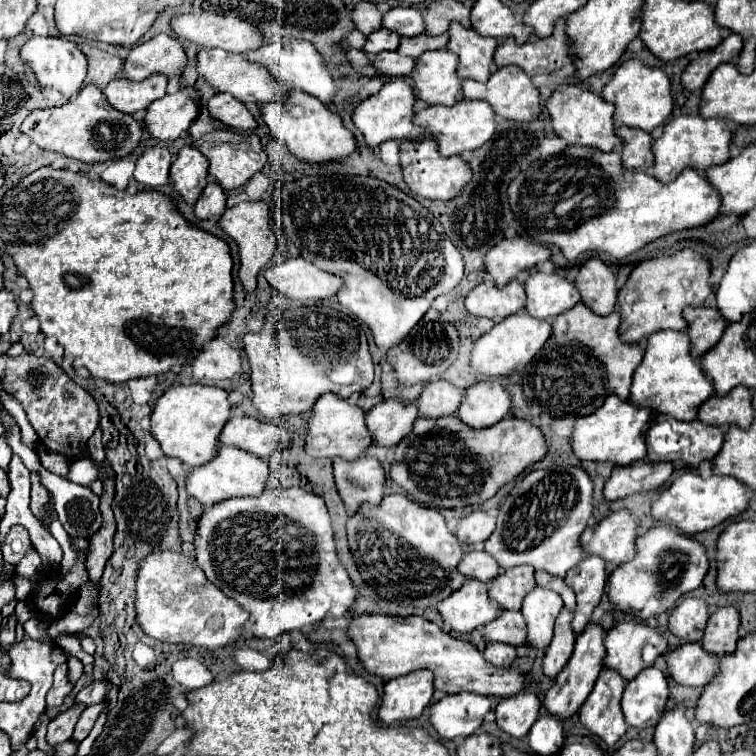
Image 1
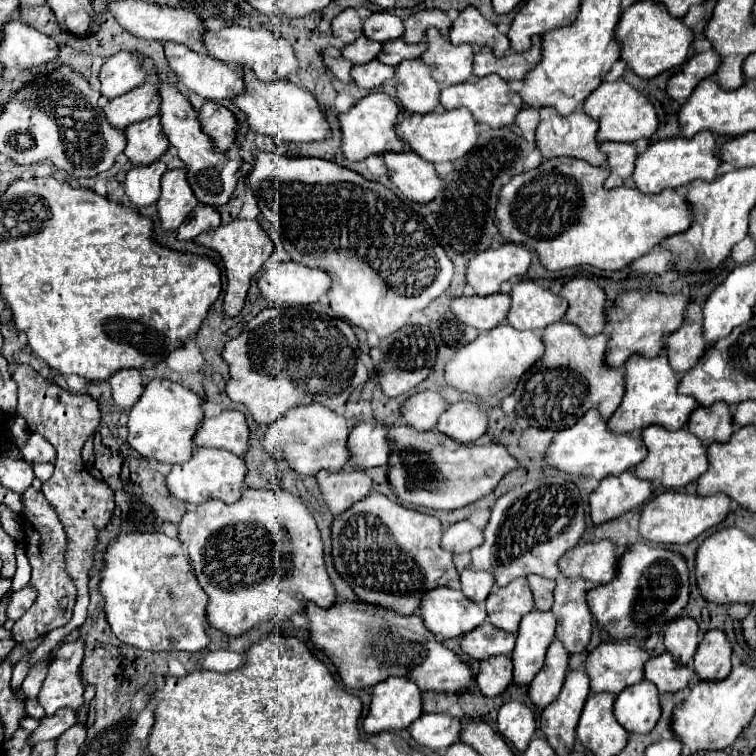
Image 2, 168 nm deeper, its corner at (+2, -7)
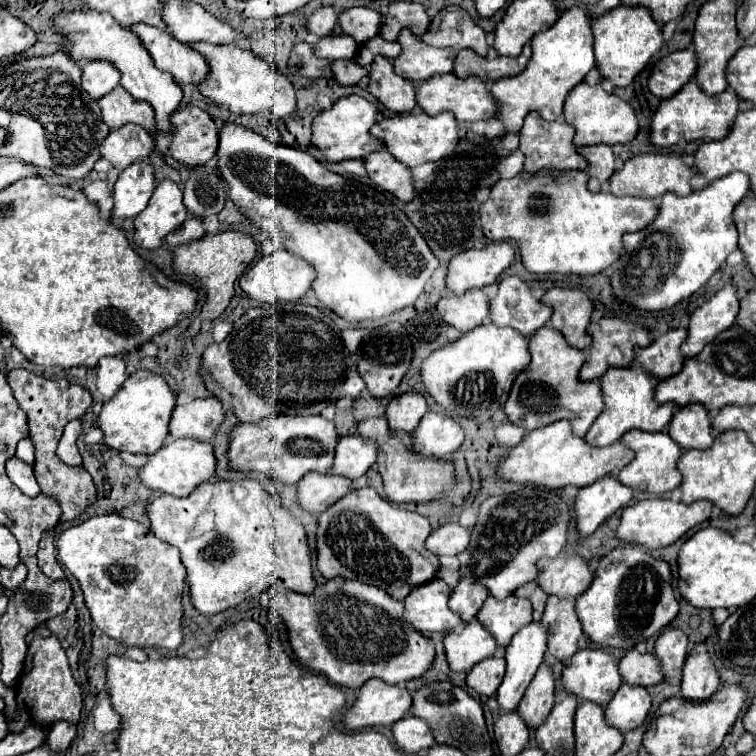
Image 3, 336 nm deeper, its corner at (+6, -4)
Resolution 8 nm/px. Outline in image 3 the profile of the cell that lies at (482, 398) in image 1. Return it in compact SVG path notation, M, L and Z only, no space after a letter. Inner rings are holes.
M426 412L412 436L414 452L422 452L422 456L426 458L440 460L456 452L464 442L464 430L452 418L442 416L438 412Z

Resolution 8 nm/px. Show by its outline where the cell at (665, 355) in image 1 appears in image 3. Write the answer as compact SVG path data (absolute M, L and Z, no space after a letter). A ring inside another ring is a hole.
M632 366L610 368L600 378L600 390L602 390L602 398L604 398L604 408L584 436L586 444L590 444L590 446L614 444L616 440L622 438L624 432L634 430L634 428L646 430L646 432L660 432L670 424L674 410L676 410L674 404L658 404L652 398L654 396L654 378L650 378L640 368L632 368Z

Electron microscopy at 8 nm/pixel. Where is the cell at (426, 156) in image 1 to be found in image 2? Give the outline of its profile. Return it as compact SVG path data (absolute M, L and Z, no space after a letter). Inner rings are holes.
M414 151L384 153L392 183L416 203L430 203L442 191L442 179L434 165L424 161Z

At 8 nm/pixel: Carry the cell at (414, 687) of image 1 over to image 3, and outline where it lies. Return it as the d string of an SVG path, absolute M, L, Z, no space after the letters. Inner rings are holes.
M370 678L356 694L352 708L342 716L348 730L370 726L392 726L410 710L412 696L402 686L386 684L380 678Z

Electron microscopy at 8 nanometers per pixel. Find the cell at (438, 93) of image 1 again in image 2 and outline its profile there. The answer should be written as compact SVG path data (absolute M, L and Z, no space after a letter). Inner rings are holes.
M422 59L404 61L396 67L398 99L408 113L432 113L440 107L440 85L432 77L432 67Z

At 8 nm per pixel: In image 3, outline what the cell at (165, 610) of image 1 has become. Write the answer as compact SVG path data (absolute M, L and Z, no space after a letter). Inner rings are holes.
M102 514L84 520L78 526L66 528L58 534L56 540L58 558L72 572L72 576L80 582L86 608L94 624L108 634L110 638L126 644L126 646L150 646L150 648L178 648L182 642L182 604L180 596L184 590L184 566L180 562L180 554L170 544L156 540L146 524L124 518L120 514Z

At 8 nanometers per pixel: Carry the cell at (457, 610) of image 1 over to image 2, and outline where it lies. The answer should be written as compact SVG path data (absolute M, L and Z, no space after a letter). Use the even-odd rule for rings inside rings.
M450 587L430 591L420 605L420 615L424 625L440 639L466 635L488 619L482 603L474 603L466 599L462 591Z

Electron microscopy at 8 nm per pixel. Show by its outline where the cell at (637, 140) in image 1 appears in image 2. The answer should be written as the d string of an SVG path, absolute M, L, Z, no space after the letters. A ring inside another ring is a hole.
M606 141L600 145L600 149L608 155L608 167L610 167L610 177L606 179L606 187L620 187L624 181L628 181L634 173L634 161L636 161L636 147L632 143L616 143L616 141Z

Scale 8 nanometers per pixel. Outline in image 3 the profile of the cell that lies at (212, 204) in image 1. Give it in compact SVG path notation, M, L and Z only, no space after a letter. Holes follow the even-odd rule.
M190 216L180 228L176 228L176 232L170 232L166 236L166 242L170 248L180 246L180 244L188 244L194 240L200 240L204 236L204 228L202 228L202 220L196 220L196 216Z

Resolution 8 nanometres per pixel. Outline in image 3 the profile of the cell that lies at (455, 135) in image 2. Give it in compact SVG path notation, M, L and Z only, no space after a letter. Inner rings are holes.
M440 112L436 116L420 114L396 114L392 118L384 118L370 128L370 136L380 140L386 150L404 166L412 168L424 162L436 162L448 156L458 144L458 122L450 112Z

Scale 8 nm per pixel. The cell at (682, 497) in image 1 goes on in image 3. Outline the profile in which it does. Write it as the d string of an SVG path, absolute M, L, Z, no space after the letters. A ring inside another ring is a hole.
M648 498L640 500L634 506L624 508L620 526L616 530L616 538L628 542L628 544L638 544L648 550L658 550L664 546L674 544L680 536L684 536L690 528L698 526L700 522L708 520L712 512L712 504L708 500L692 502L692 504L682 504L682 502L672 502L672 500L662 500L662 498Z

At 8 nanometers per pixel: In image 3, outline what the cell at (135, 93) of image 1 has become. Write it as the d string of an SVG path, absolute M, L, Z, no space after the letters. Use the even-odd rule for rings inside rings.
M116 86L108 96L98 100L102 108L102 120L110 130L116 130L124 124L138 124L156 136L156 118L152 104L136 100L126 88Z

